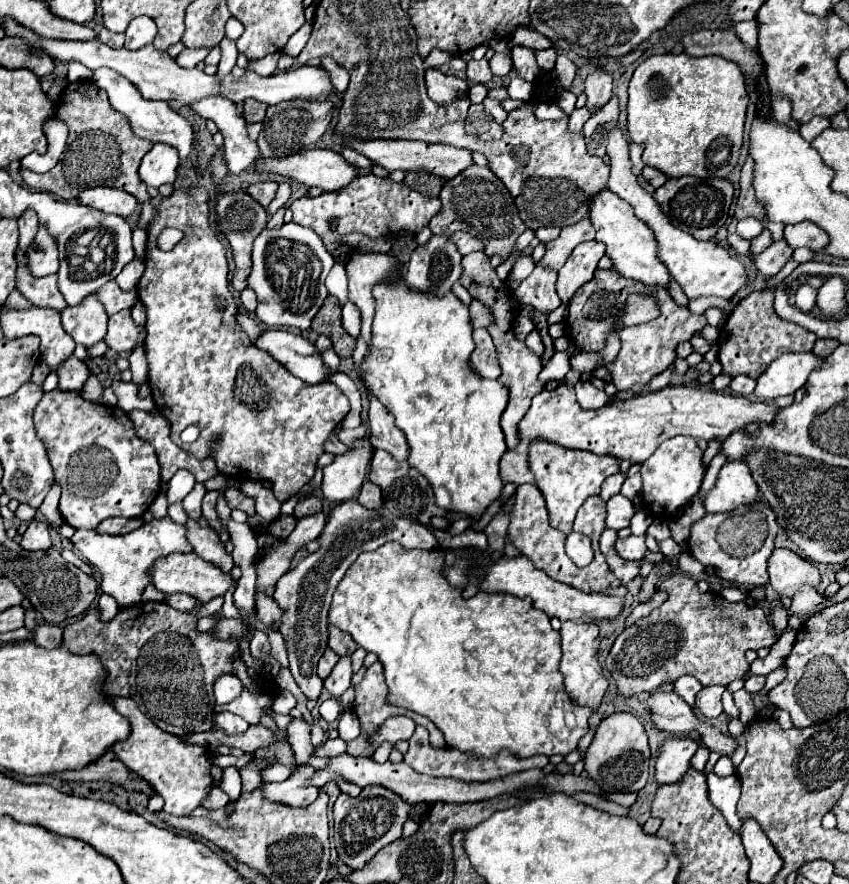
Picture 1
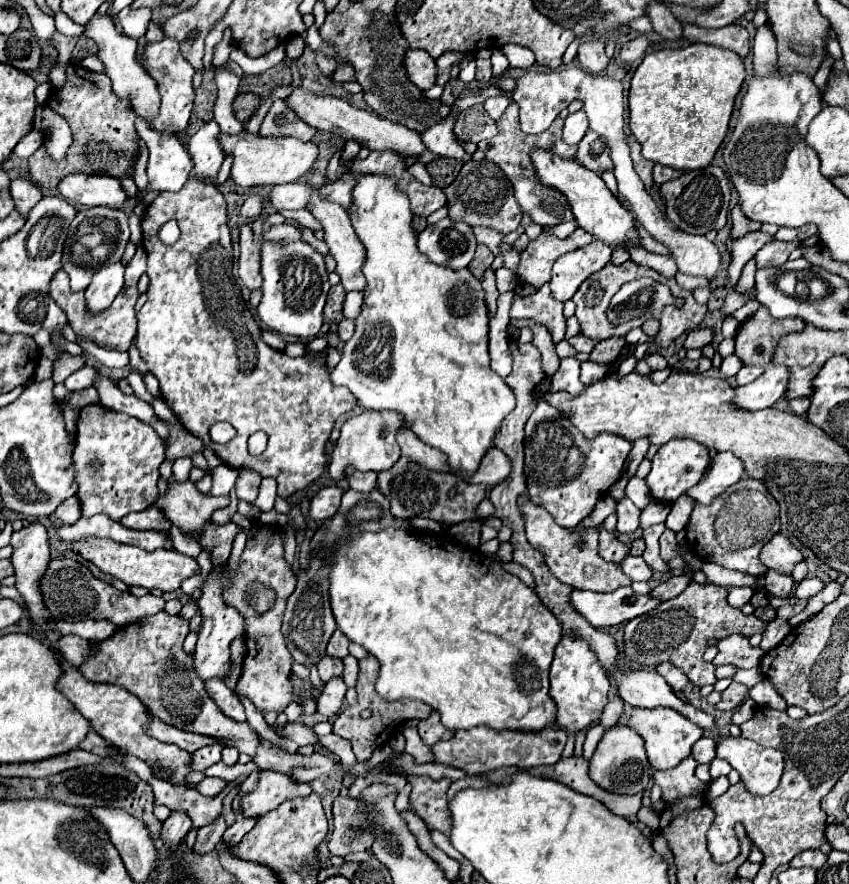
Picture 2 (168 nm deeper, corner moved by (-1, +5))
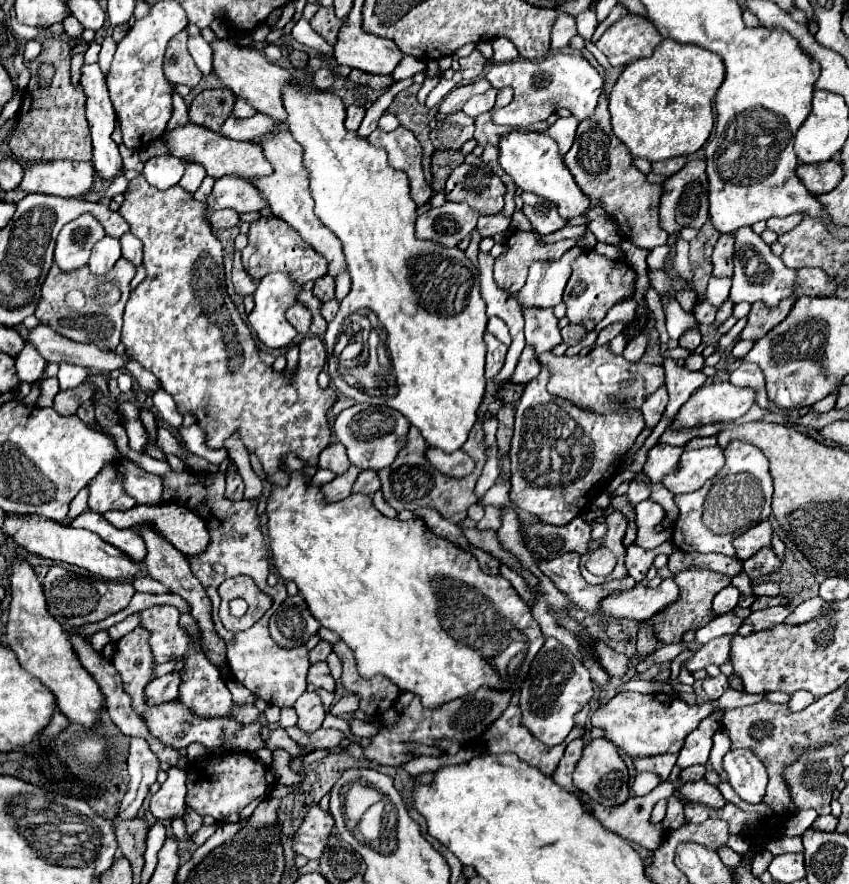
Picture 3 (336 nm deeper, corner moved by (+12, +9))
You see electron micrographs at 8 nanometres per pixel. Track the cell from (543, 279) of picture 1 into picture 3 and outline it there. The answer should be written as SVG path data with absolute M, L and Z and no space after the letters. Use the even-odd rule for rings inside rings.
M523 310L525 318L525 340L529 346L537 350L537 354L551 350L555 344L561 342L557 318L551 310Z

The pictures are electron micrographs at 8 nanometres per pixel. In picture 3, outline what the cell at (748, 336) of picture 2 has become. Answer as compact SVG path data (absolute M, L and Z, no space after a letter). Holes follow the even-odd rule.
M785 298L779 306L775 308L769 308L761 302L753 304L751 306L751 312L747 316L747 326L743 328L743 332L739 334L739 340L759 340L763 338L771 328L777 326L779 320L785 320L791 306L793 306L793 300L795 298Z

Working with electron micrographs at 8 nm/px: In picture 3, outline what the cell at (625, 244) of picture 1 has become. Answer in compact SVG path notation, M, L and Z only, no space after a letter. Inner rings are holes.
M511 132L501 138L499 142L499 164L501 168L513 178L517 188L525 192L533 192L537 196L543 196L557 204L561 218L573 220L577 216L583 216L585 210L589 208L589 198L579 190L579 184L575 182L573 174L563 162L563 156L557 150L557 144L553 142L551 136L539 134L539 132Z

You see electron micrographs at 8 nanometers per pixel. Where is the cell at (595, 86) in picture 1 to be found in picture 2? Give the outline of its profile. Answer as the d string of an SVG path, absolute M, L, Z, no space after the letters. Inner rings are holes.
M594 38L594 40L584 40L580 46L578 46L578 54L576 58L580 60L580 66L588 72L596 72L600 74L606 64L608 64L608 58L604 54L604 40L600 38Z

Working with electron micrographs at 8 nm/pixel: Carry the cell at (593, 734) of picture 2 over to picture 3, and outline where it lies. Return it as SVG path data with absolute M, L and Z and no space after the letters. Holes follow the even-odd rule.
M729 688L717 702L713 704L697 704L689 706L687 702L679 700L671 694L639 694L639 692L619 692L611 700L607 700L603 706L599 706L591 718L591 724L595 728L601 728L609 740L613 740L623 752L627 752L631 758L643 758L643 756L655 756L655 754L677 754L685 742L685 736L693 732L703 718L707 718L713 710L723 708L741 708L755 702L761 702L763 694L747 694Z

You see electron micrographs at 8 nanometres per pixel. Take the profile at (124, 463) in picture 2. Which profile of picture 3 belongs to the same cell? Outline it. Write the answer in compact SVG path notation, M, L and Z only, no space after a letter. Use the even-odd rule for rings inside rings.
M109 462L103 466L103 472L99 472L89 484L89 510L105 514L109 510L129 510L135 506L135 500L129 494L123 494L123 474L117 470L117 462Z

